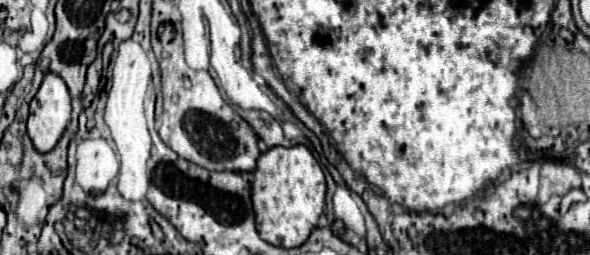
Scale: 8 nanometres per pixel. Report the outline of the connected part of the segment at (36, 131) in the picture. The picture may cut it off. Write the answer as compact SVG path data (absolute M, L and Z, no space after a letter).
M44 76L40 90L30 102L28 136L42 154L50 152L70 124L70 94L60 76Z

